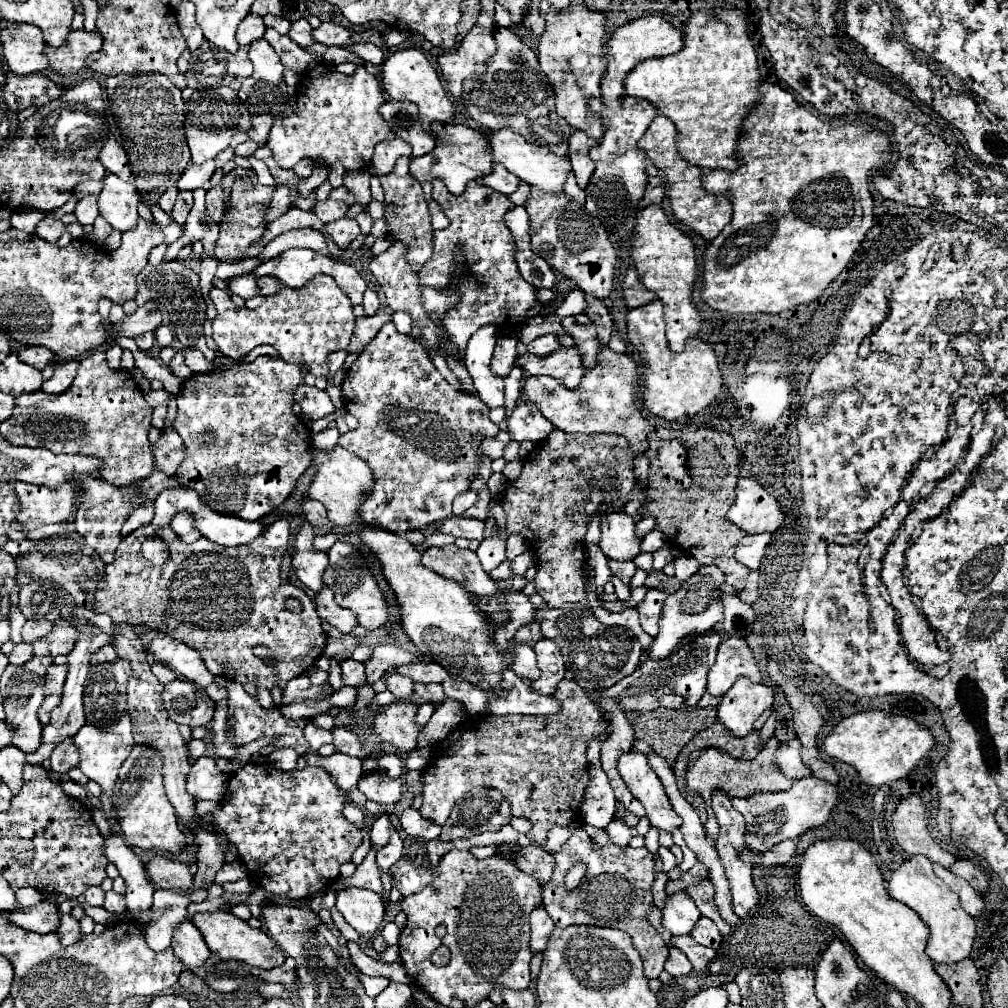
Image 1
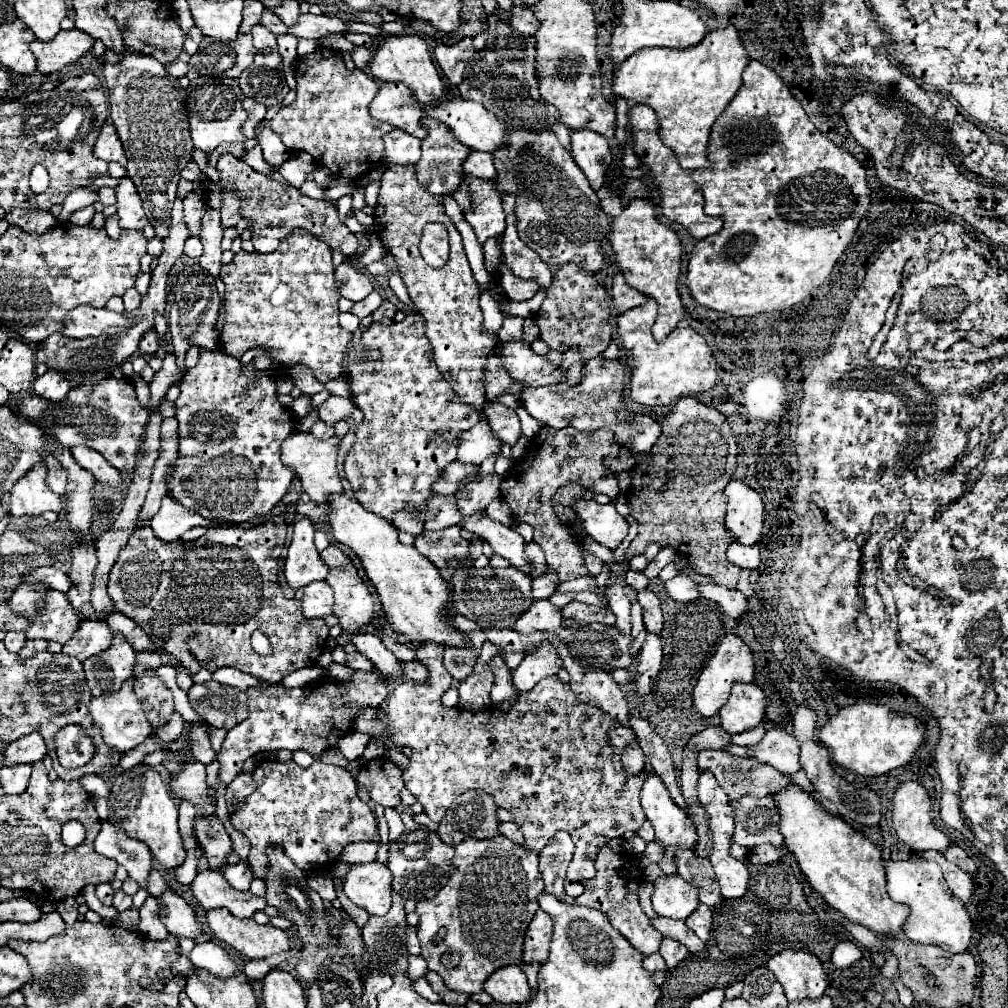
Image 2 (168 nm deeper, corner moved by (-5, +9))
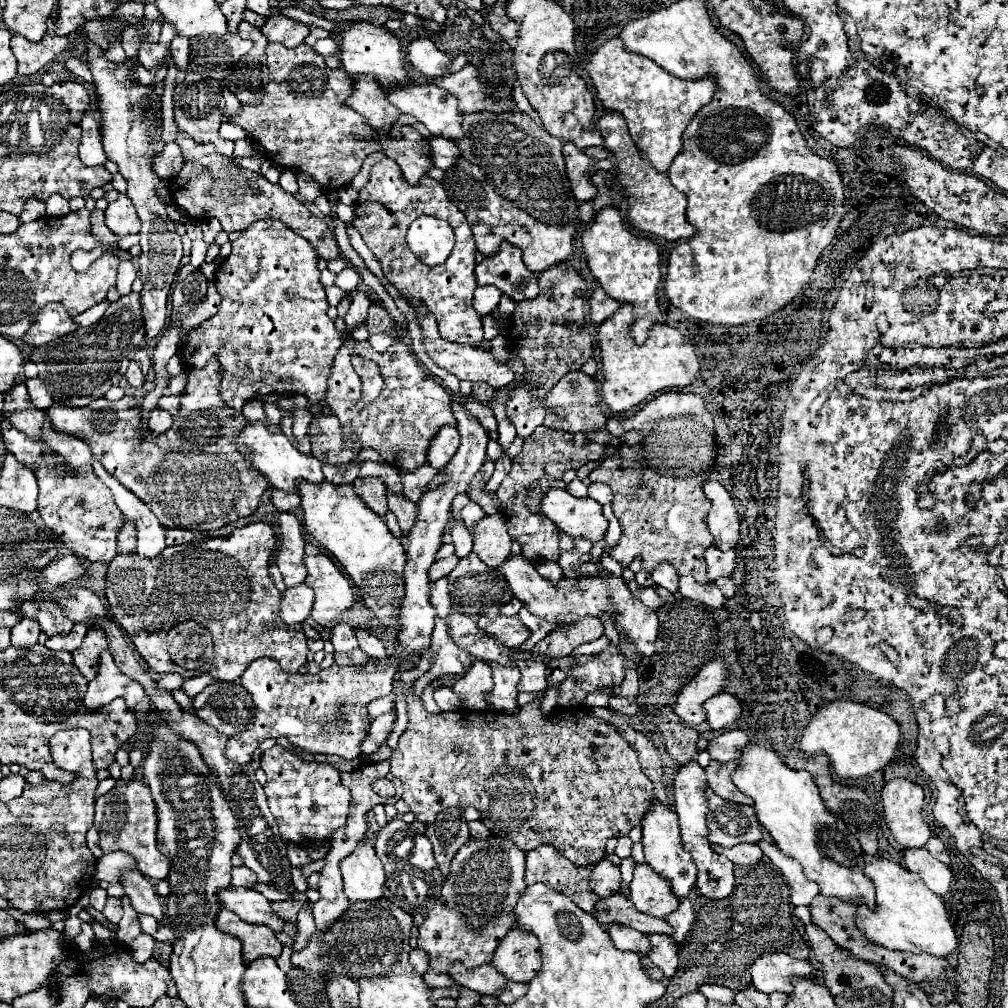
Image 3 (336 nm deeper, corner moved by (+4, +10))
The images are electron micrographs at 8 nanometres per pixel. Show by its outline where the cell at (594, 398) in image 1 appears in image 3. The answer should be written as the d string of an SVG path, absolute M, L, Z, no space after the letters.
M569 372L567 376L563 376L563 380L559 380L553 390L549 392L549 396L545 398L545 408L547 408L547 416L545 416L545 426L551 430L563 430L563 432L583 432L589 436L589 440L597 442L597 444L611 444L613 436L607 432L607 418L601 412L599 406L599 386L593 378L585 376L583 372Z

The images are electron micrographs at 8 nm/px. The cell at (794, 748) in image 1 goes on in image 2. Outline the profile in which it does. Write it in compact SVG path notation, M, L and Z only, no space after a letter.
M780 727L768 729L764 739L758 745L750 747L750 755L760 763L768 763L788 775L794 775L802 769L798 739Z

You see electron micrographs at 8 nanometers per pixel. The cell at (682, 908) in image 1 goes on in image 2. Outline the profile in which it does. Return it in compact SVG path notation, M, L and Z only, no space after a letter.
M664 875L654 881L652 905L660 917L688 919L698 903L698 891L680 875Z

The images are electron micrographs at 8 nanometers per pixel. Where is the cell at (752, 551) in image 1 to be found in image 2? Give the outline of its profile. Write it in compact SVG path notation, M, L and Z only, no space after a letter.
M732 541L728 547L728 561L732 561L734 565L740 565L744 569L756 569L762 561L762 551L760 545L742 545L738 541Z

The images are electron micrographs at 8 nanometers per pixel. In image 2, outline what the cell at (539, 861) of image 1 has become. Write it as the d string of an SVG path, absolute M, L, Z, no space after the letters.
M500 823L500 833L508 839L512 839L516 845L524 845L526 847L526 839L522 837L522 831L516 823Z

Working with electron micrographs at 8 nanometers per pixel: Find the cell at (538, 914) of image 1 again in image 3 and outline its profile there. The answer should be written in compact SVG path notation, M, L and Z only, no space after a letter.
M513 928L495 950L493 966L507 980L529 982L541 968L539 942L535 936L527 936L519 932L519 928Z

